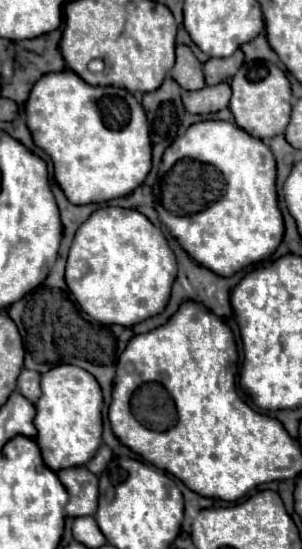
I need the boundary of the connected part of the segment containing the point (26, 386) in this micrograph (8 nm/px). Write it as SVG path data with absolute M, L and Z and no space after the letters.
M24 368L18 376L18 392L32 404L36 404L40 398L40 374L36 370Z

